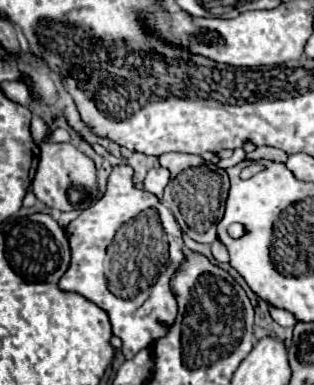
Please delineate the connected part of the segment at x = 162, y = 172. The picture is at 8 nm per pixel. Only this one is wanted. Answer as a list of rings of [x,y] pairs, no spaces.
[[[158,167],[158,169],[152,169],[152,171],[146,173],[144,189],[146,189],[148,193],[154,193],[156,197],[162,197],[162,191],[164,191],[164,187],[168,185],[168,181],[170,181],[170,173],[168,173],[168,169]]]

